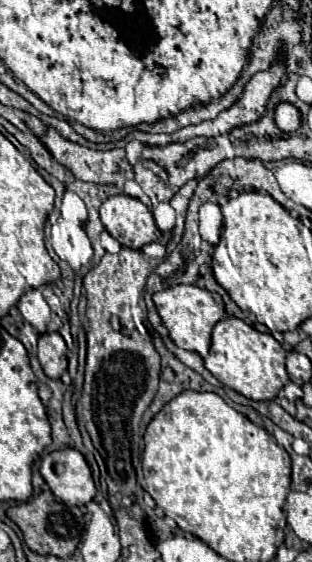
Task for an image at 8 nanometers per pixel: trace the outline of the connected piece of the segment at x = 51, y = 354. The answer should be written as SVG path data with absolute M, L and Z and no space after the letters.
M46 332L38 336L38 360L50 378L60 378L68 368L68 348L58 332Z

